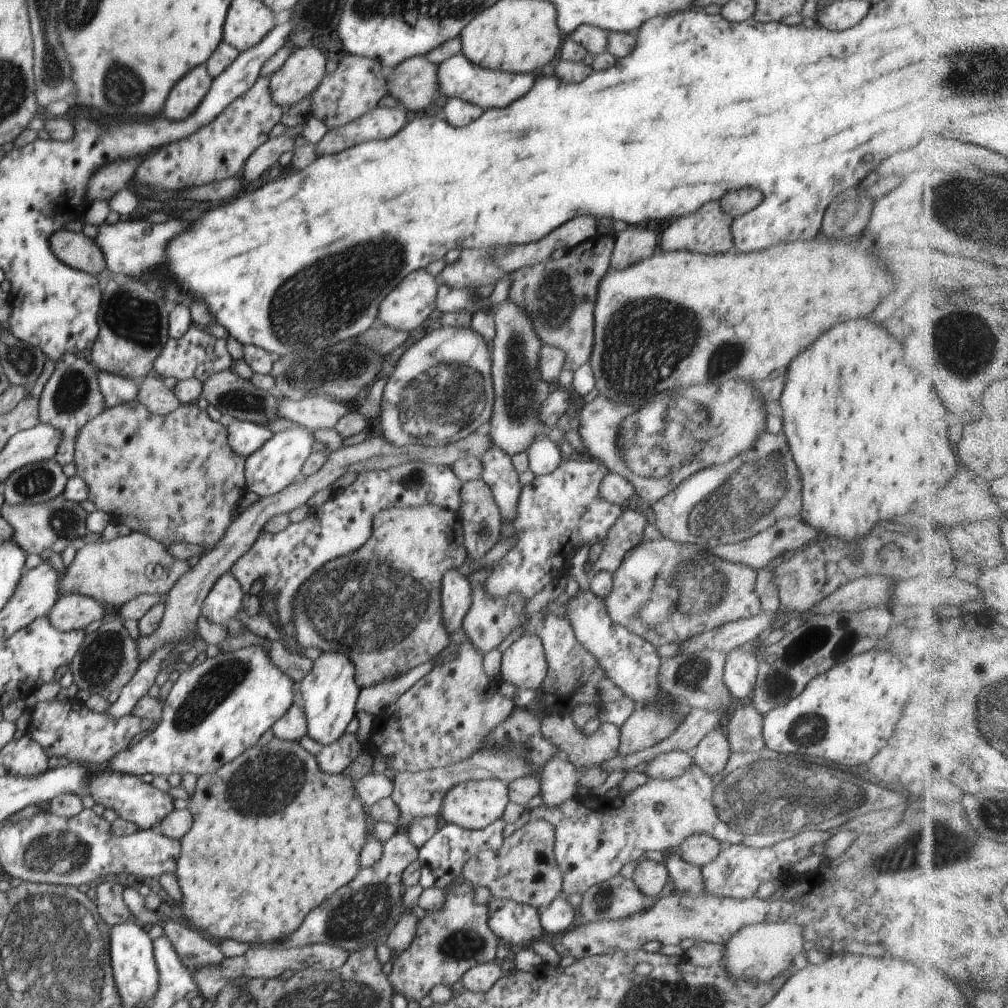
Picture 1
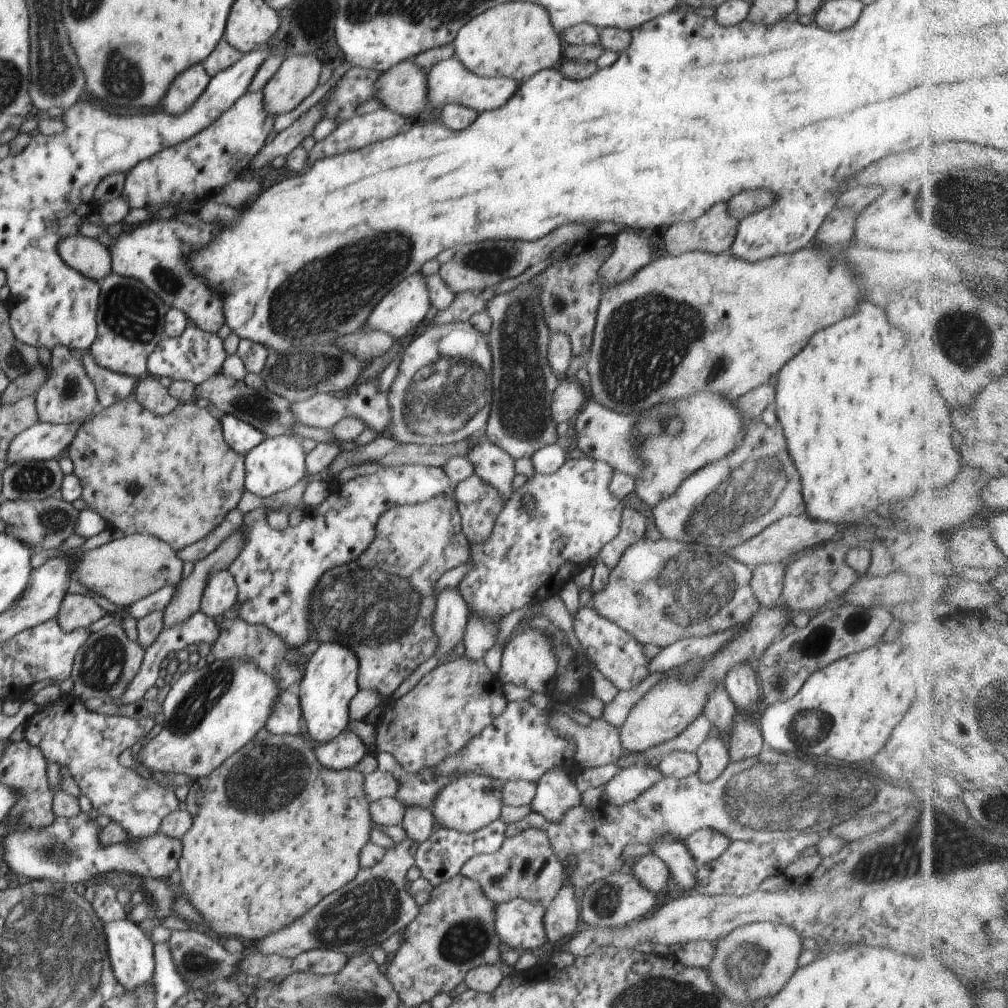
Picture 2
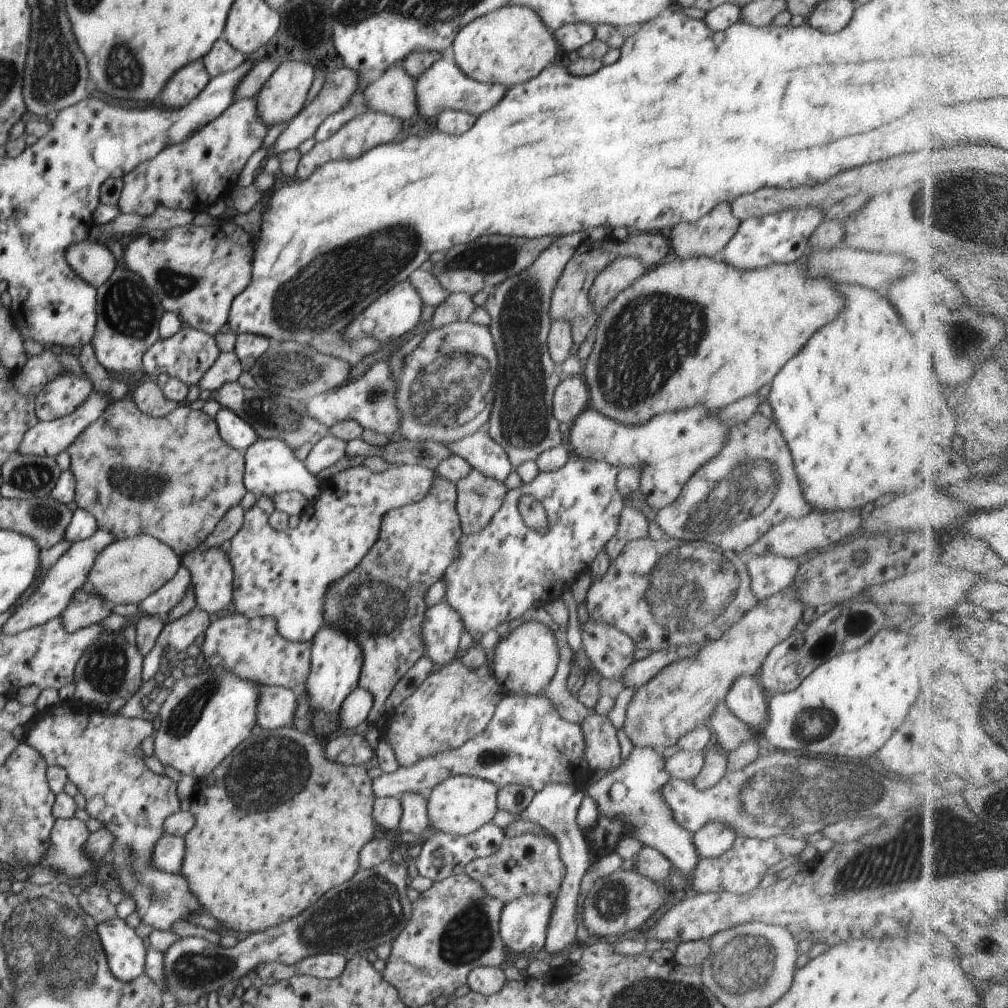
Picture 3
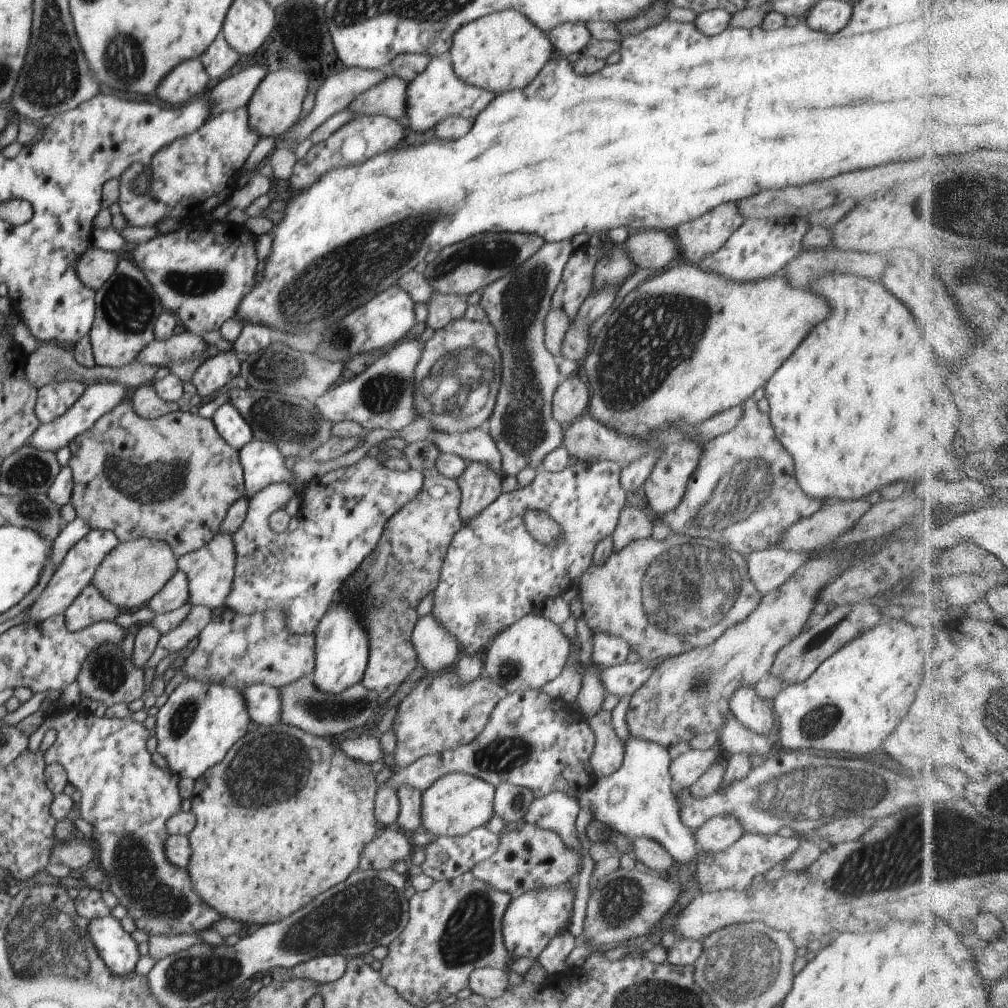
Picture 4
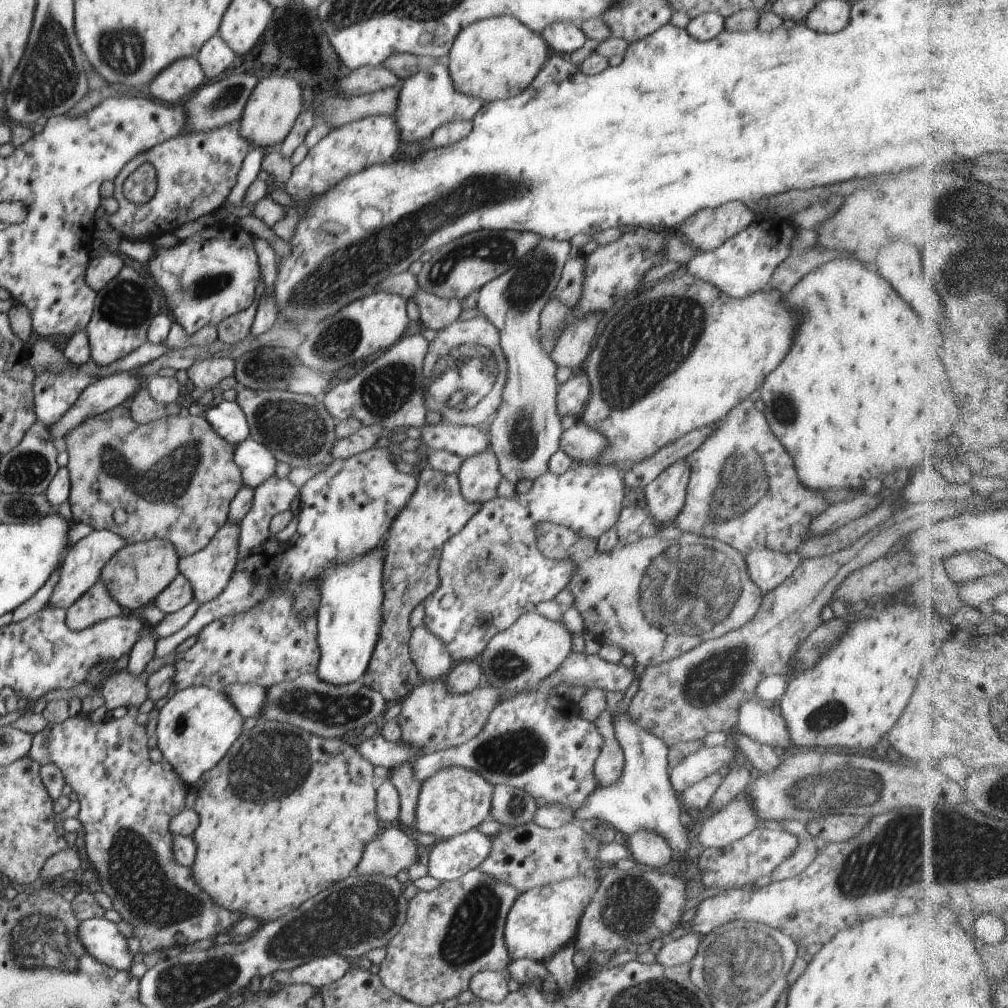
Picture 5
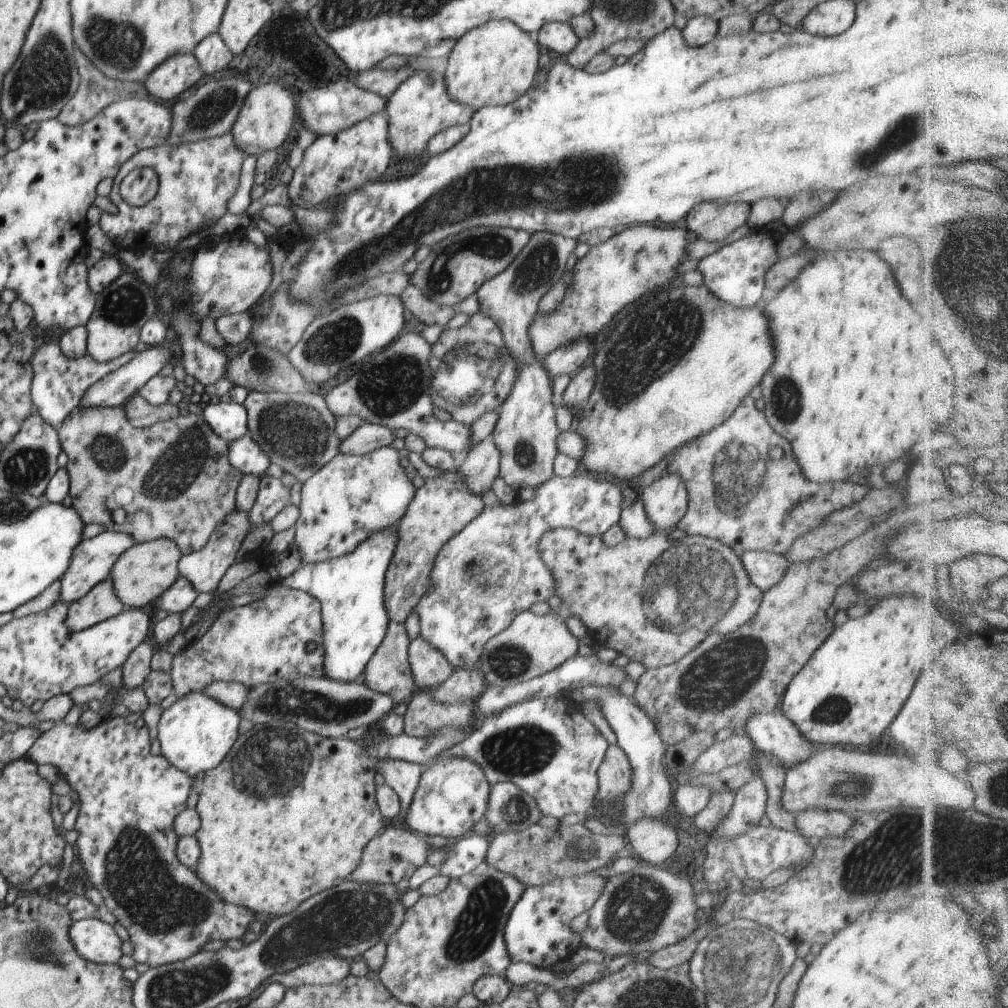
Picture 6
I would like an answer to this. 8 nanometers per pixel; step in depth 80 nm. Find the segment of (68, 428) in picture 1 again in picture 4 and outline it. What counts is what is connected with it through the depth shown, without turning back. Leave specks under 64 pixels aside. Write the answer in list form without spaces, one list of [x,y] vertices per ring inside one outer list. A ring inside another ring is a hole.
[[[55,381],[37,390],[37,402],[35,403],[35,414],[40,423],[48,423],[63,416],[84,394],[86,385],[81,381]]]

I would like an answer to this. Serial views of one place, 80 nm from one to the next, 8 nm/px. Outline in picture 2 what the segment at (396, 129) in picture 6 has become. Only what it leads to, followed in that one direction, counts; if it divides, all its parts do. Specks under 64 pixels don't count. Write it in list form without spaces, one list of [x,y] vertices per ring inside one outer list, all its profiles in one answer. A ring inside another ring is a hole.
[[[456,56],[438,61],[426,72],[426,76],[427,100],[434,108],[461,104],[463,107],[478,110],[478,112],[500,108],[516,92],[516,88],[520,84],[518,81],[504,77],[479,77],[470,72]]]

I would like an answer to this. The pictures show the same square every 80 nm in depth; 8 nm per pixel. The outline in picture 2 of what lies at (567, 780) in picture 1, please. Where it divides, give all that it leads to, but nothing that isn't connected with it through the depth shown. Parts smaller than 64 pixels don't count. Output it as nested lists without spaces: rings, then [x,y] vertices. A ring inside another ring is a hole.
[[[558,769],[546,773],[542,780],[537,782],[531,811],[538,812],[551,823],[557,823],[571,808],[580,804],[581,793],[576,787],[575,780],[566,770]]]

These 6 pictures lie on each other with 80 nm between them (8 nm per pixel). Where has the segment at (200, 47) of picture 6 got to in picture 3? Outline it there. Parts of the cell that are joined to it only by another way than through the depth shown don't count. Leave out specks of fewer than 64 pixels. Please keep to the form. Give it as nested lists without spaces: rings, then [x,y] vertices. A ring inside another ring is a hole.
[[[220,37],[202,59],[209,77],[213,79],[239,67],[245,62],[245,57],[242,52],[230,46],[225,38]]]

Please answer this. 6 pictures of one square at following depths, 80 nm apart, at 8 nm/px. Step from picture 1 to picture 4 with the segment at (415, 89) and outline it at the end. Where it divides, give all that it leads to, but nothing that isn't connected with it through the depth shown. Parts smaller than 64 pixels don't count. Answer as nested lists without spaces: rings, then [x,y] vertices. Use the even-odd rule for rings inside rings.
[[[389,73],[380,84],[360,94],[349,106],[354,117],[359,115],[385,115],[404,119],[408,108],[408,82],[400,76]]]

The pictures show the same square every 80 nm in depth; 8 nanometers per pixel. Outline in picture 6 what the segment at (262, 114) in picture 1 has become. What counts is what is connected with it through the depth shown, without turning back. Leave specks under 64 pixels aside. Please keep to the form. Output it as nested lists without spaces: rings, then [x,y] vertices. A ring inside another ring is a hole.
[[[230,131],[219,137],[177,147],[166,142],[157,147],[142,149],[131,156],[113,178],[108,197],[118,212],[109,214],[102,211],[98,224],[118,250],[144,252],[152,246],[156,250],[178,248],[180,242],[192,236],[190,232],[210,228],[226,214],[228,201],[238,190],[239,172],[244,156]],[[134,168],[152,168],[159,178],[156,195],[141,207],[128,205],[119,193],[121,180]]]

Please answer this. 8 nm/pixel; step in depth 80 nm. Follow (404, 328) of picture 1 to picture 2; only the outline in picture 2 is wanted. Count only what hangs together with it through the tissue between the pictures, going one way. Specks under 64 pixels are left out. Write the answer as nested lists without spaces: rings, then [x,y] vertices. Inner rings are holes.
[[[414,273],[401,280],[382,300],[376,303],[373,311],[368,315],[365,326],[375,331],[385,332],[397,341],[402,336],[407,336],[410,330],[414,330],[424,320],[430,305],[429,290],[424,276]]]

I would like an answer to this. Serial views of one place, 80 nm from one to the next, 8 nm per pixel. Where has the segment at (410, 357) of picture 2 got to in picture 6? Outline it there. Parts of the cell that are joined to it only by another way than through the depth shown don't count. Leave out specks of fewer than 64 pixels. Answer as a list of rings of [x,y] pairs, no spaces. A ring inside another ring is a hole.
[[[482,311],[473,314],[463,326],[458,329],[445,328],[440,338],[431,345],[429,356],[430,372],[433,375],[434,408],[444,408],[452,414],[452,420],[461,422],[469,427],[479,416],[492,411],[508,398],[514,383],[517,381],[519,364],[511,355],[503,339],[501,328]]]

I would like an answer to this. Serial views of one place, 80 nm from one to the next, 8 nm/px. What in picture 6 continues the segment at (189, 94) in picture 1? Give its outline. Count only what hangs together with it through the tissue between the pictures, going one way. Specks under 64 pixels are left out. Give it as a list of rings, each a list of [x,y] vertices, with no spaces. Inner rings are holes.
[[[182,53],[170,56],[170,60],[164,60],[160,68],[154,68],[144,85],[154,99],[176,100],[188,88],[197,86],[203,76],[193,53]]]

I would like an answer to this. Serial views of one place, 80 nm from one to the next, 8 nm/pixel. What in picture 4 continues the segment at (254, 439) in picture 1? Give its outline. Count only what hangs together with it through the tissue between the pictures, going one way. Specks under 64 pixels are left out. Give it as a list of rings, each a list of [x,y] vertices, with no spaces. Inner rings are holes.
[[[230,403],[220,406],[211,418],[216,431],[222,439],[235,450],[242,450],[246,444],[254,439],[254,434],[240,412]]]

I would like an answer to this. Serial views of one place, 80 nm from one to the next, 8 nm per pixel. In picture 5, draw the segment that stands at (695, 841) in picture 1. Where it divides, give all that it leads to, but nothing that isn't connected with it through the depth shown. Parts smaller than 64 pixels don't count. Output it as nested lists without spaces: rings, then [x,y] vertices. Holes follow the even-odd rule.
[[[741,793],[729,806],[704,820],[698,840],[704,848],[724,848],[753,832],[757,823],[752,800]]]

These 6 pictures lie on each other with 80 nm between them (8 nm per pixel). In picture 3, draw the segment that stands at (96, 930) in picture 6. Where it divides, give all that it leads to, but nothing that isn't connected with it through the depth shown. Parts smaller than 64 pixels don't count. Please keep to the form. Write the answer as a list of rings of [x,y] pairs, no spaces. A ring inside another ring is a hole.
[[[114,917],[98,923],[96,932],[114,977],[121,981],[131,981],[145,973],[145,956],[148,949],[124,919]]]

